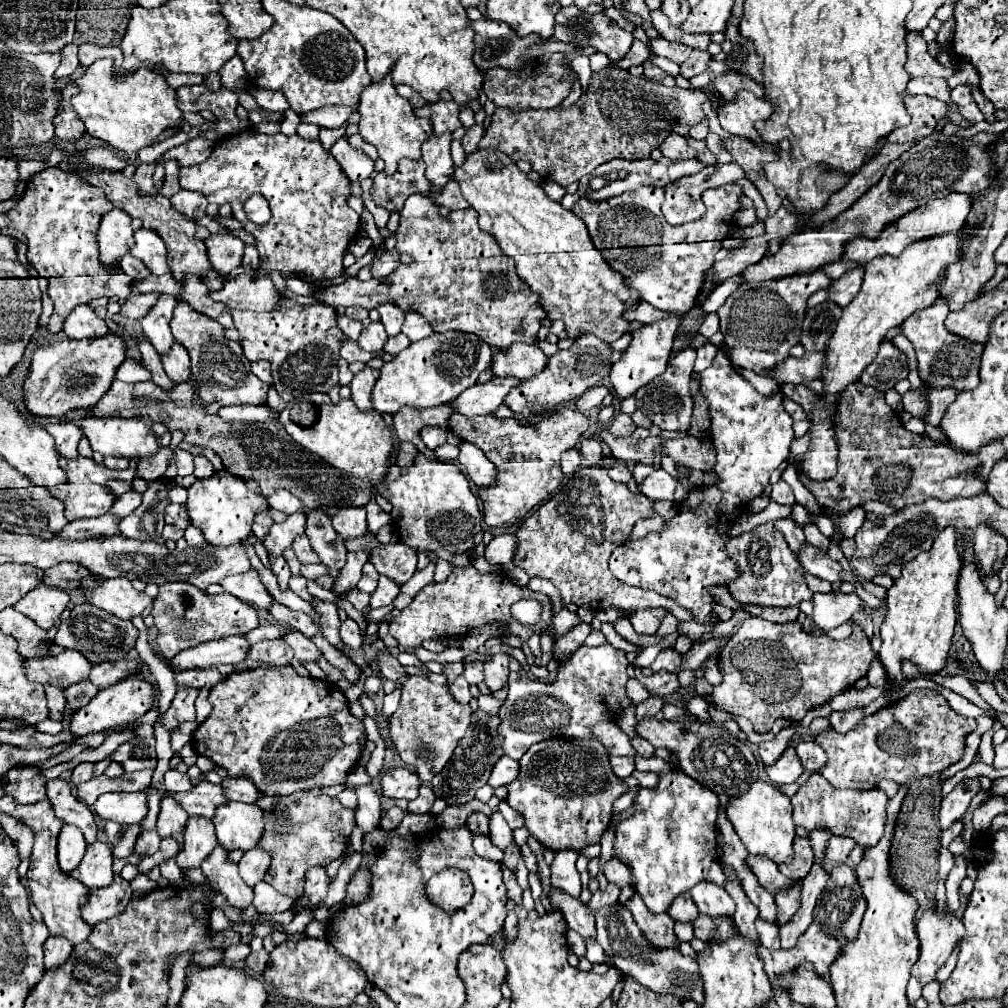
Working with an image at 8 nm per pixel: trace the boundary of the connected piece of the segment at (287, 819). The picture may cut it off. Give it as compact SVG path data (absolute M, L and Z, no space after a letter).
M321 791L293 793L287 797L261 797L257 805L261 807L265 821L265 831L257 847L271 857L265 881L279 893L297 899L303 893L305 871L309 867L329 865L345 853L347 835L343 835L345 827L339 827L339 823L353 823L353 811L345 809L337 797L329 797Z

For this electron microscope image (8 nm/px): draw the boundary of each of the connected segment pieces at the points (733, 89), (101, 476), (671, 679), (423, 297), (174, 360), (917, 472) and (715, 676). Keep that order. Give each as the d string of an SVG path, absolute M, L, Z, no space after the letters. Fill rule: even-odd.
M727 71L727 75L717 77L717 79L713 81L713 85L715 85L717 91L721 91L721 95L725 95L725 99L727 99L729 103L733 103L733 101L737 99L737 93L745 89L743 77L737 75L735 71Z
M61 457L61 467L65 473L69 473L69 483L97 483L105 485L107 481L123 480L131 482L135 478L135 471L139 457L134 457L130 461L127 470L111 470L105 465L95 463L93 459L65 459Z
M635 667L635 675L637 681L639 681L645 689L649 689L653 695L663 697L663 695L669 695L669 693L679 691L677 675L675 675L675 673L669 673L669 671L665 671L665 669L653 673L651 677L645 677L641 672L641 668Z
M415 193L409 195L401 209L401 223L397 229L397 249L413 257L411 265L399 265L385 279L357 281L355 277L343 281L341 285L333 285L317 293L321 301L327 305L343 305L343 307L363 307L367 311L377 309L379 305L393 303L401 307L405 313L415 311L423 315L435 333L445 333L449 329L467 331L481 337L491 347L505 351L511 343L537 343L537 331L541 317L545 319L545 311L541 307L537 294L517 277L515 267L509 265L509 257L503 255L493 235L481 231L477 219L473 219L475 209L451 211L447 217L439 215L439 207L431 203L425 195ZM503 255L499 271L495 269L491 259ZM459 273L467 273L469 281L455 279Z
M179 343L173 345L173 351L169 351L169 355L161 357L165 373L169 375L169 379L173 379L175 383L185 383L191 377L191 363L189 363L189 355L185 351L185 347L181 347Z
M851 383L845 391L839 393L837 411L833 415L833 421L835 421L833 429L835 429L835 439L839 445L839 473L827 481L813 481L805 473L799 475L799 481L815 495L821 507L831 509L835 513L845 513L869 499L877 499L895 509L901 509L913 503L923 503L931 497L941 499L941 501L951 501L959 497L975 497L985 491L993 465L999 459L1005 459L1005 449L1001 441L981 447L977 455L961 455L959 451L949 451L949 447L945 445L933 445L933 447L921 449L913 445L913 433L907 431L897 417L899 415L885 403L883 393L877 391L875 387L869 387L863 383Z
M709 659L707 669L705 669L705 679L707 679L711 685L717 685L717 683L721 683L721 681L723 681L721 671L717 669L717 659Z

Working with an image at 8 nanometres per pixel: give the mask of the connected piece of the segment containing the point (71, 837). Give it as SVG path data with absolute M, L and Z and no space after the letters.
M65 823L61 827L59 833L59 845L57 845L57 855L59 855L59 867L65 873L71 873L73 869L79 867L83 853L85 853L85 839L81 835L81 831L69 823Z

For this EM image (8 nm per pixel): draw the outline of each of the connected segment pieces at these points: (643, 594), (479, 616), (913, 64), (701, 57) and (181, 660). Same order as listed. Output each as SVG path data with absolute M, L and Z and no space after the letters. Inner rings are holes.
M605 467L581 469L563 485L557 495L553 495L537 509L537 513L519 525L515 531L517 551L513 555L513 563L525 569L529 577L539 575L553 581L553 585L561 591L565 605L589 605L593 611L607 607L619 611L641 611L670 605L675 608L674 612L670 608L670 612L676 618L683 622L693 621L693 615L685 608L676 606L670 597L625 585L615 579L607 567L613 549L625 543L635 523L645 517L655 517L651 499L641 493L631 493L627 485L615 483L607 475Z
M473 567L467 569L453 569L453 573L443 583L429 583L425 585L413 603L401 611L399 617L389 621L389 633L399 641L403 649L421 647L425 639L443 639L443 637L457 637L465 635L471 629L489 625L489 623L503 623L505 631L517 635L521 643L527 643L529 637L543 628L551 627L555 617L552 612L552 601L545 593L535 593L527 587L519 587L509 579L505 573L487 573L481 575ZM519 599L541 599L543 611L541 621L533 626L515 623L509 613L509 607Z
M907 33L907 63L905 71L911 77L943 77L949 79L955 71L951 67L943 67L927 53L927 43L919 33Z
M695 49L691 53L691 57L681 65L681 75L685 79L691 79L691 77L695 77L695 75L699 75L703 71L709 71L709 59L713 59L709 55L709 51L697 51Z
M225 637L221 641L207 641L197 647L189 647L179 651L167 665L179 673L185 669L215 669L221 663L241 663L245 653L249 651L249 643L243 637Z

